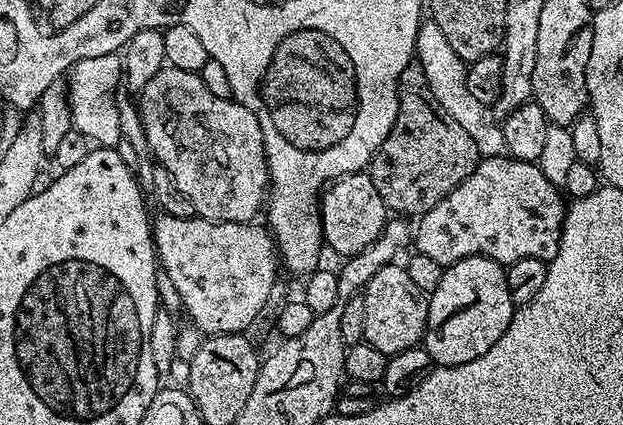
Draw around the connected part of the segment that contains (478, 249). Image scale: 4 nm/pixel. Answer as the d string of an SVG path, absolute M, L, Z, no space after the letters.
M507 154L481 159L471 174L461 184L454 186L454 190L450 190L450 194L446 194L438 206L419 217L417 224L420 225L414 228L415 251L445 266L471 256L485 256L505 266L522 258L538 258L547 262L558 254L560 235L564 229L566 204L560 201L560 196L561 189L547 180L536 162L514 160Z

